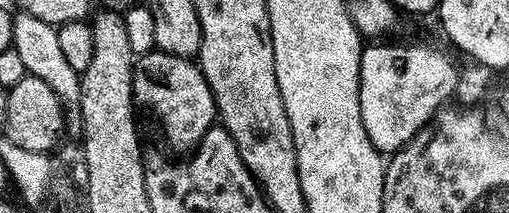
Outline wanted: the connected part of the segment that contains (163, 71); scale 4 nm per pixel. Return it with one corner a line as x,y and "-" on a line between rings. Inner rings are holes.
152,50
138,57
133,78
135,104
148,108
160,120
163,140
175,152
190,154
199,140
216,123
215,95
194,59

